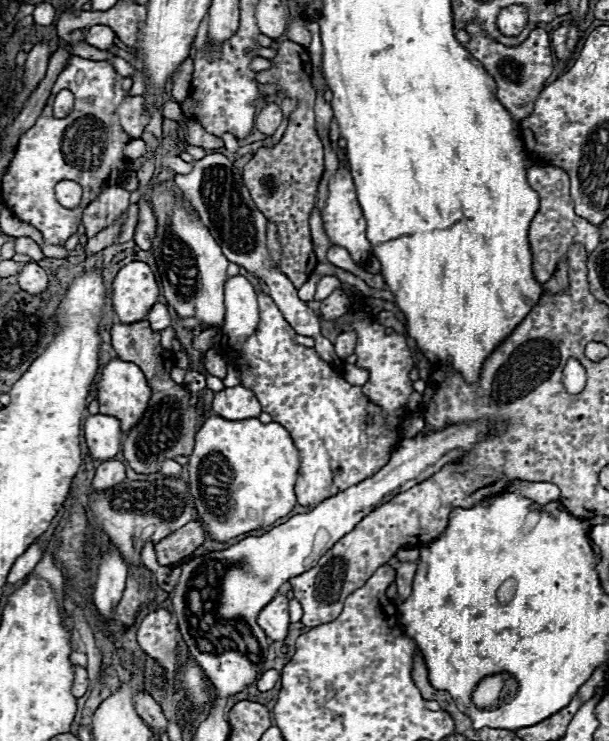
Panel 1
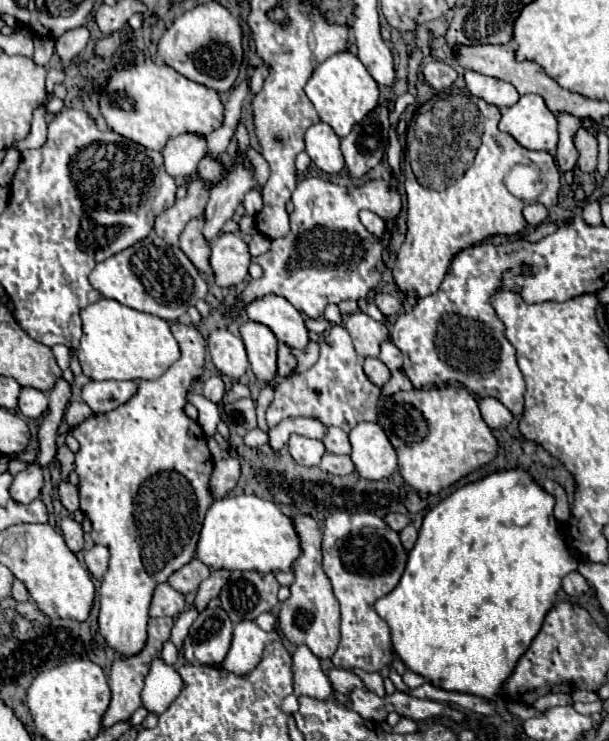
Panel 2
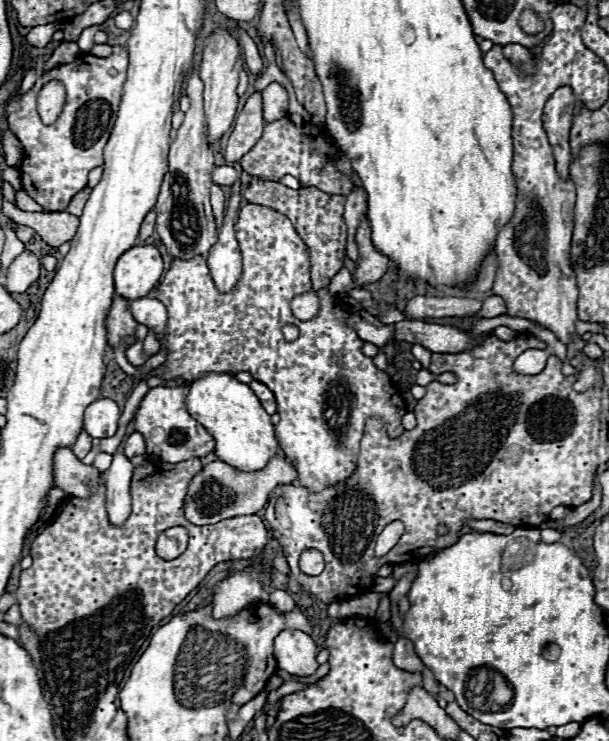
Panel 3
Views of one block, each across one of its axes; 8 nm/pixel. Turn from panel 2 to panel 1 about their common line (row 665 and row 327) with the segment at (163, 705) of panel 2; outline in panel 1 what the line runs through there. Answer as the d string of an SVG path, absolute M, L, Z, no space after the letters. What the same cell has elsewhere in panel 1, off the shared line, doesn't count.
M154 304L148 312L148 322L150 322L152 330L156 330L156 332L162 332L164 328L168 328L172 322L168 308L164 304Z

